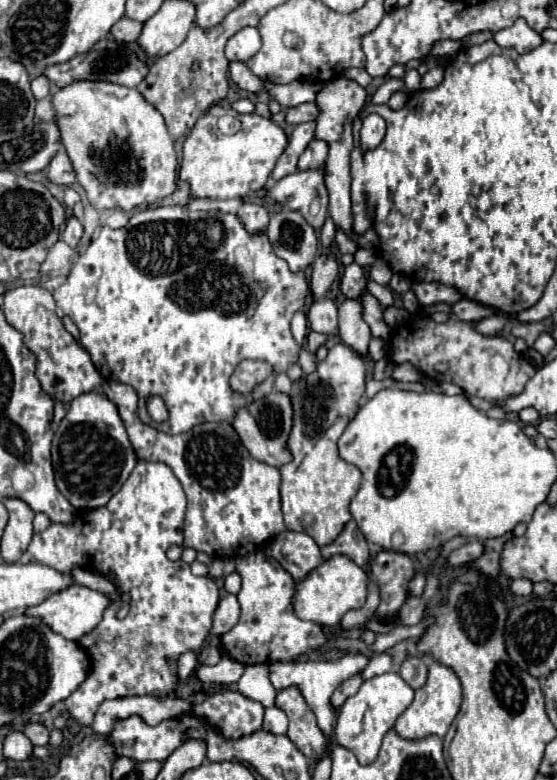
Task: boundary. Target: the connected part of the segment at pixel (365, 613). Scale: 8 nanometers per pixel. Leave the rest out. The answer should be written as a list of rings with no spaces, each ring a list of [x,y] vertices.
[[[369,584],[369,594],[367,594],[367,602],[363,608],[357,608],[357,610],[349,610],[343,620],[341,620],[341,626],[343,628],[359,628],[359,626],[365,626],[365,622],[375,614],[379,606],[379,588],[377,584]]]

